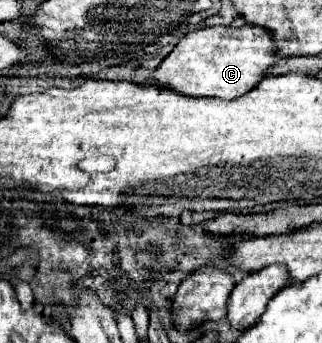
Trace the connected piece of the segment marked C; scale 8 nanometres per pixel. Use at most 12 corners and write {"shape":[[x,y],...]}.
{"shape":[[260,26],[180,38],[148,84],[232,100],[272,66]]}

